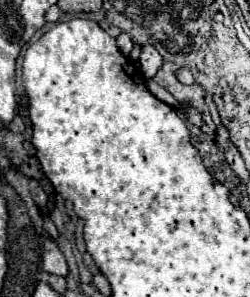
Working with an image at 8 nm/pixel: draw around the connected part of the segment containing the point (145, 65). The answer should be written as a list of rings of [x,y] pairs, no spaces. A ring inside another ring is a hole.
[[[142,45],[142,55],[140,55],[140,65],[142,65],[142,71],[144,71],[144,77],[152,79],[158,69],[162,67],[164,59],[162,55],[152,47],[152,45]]]

